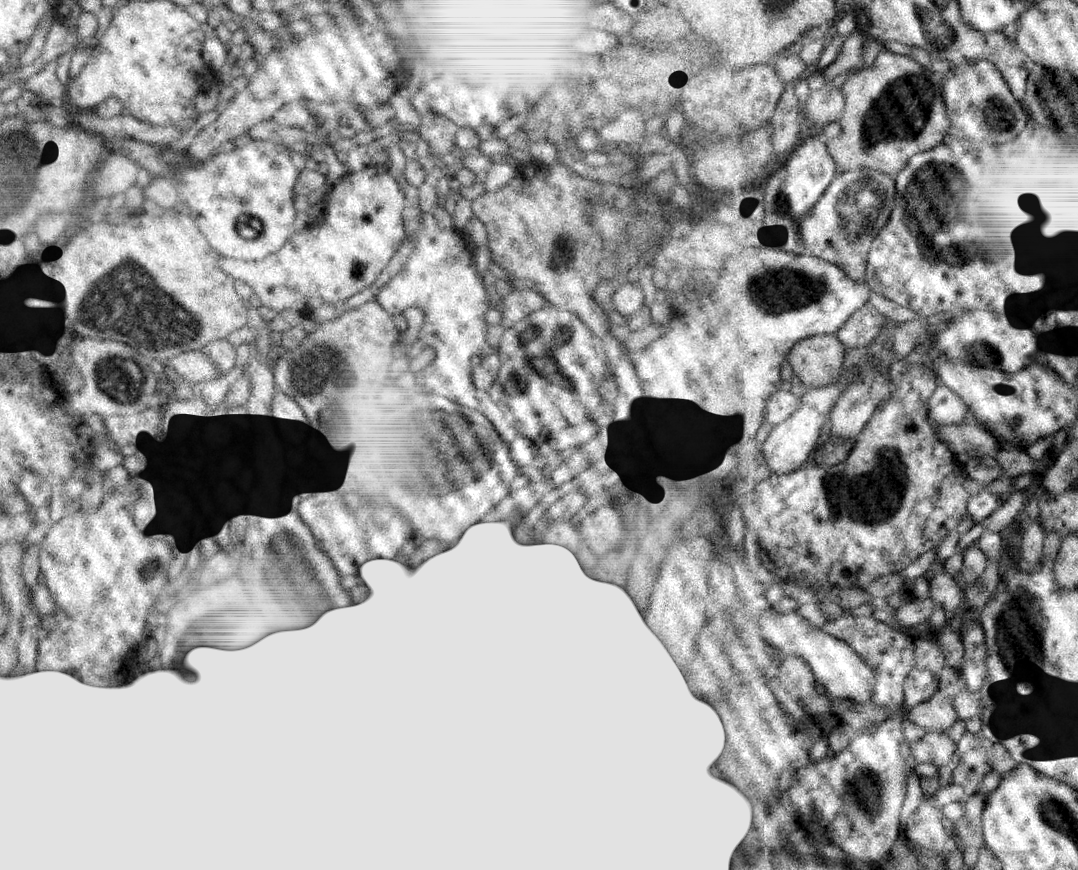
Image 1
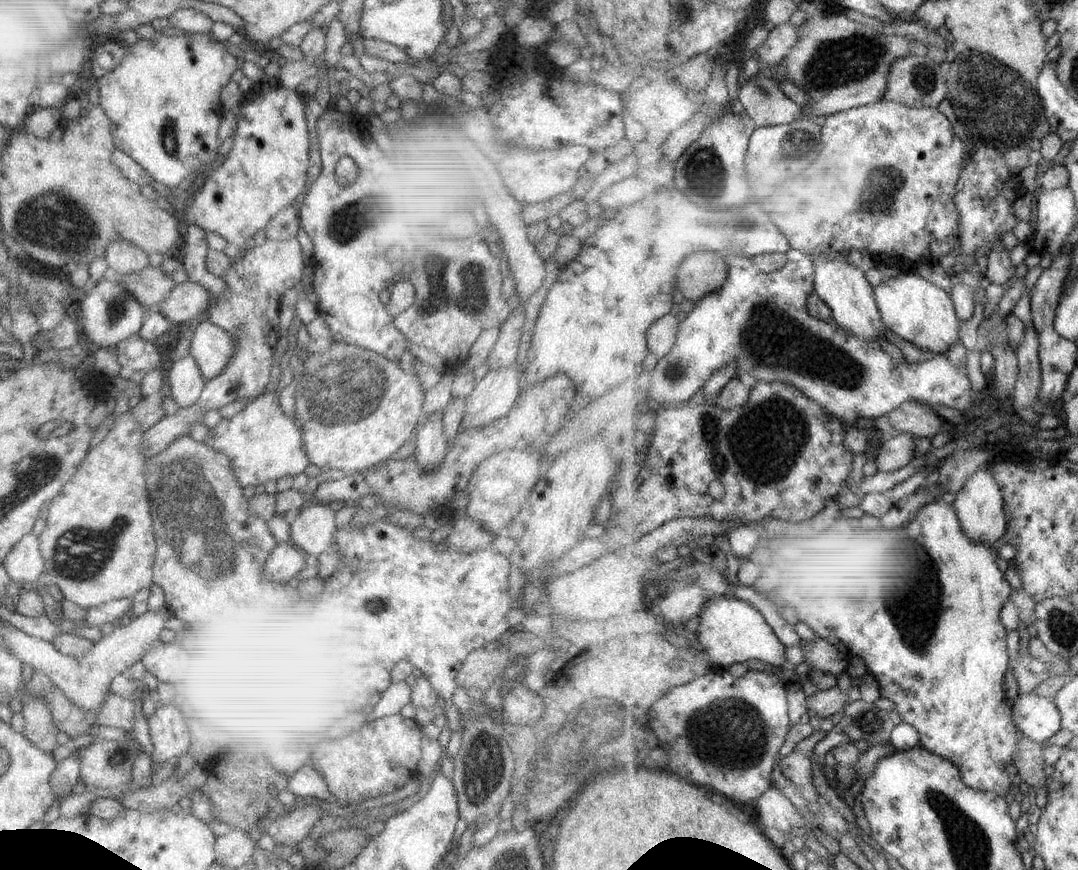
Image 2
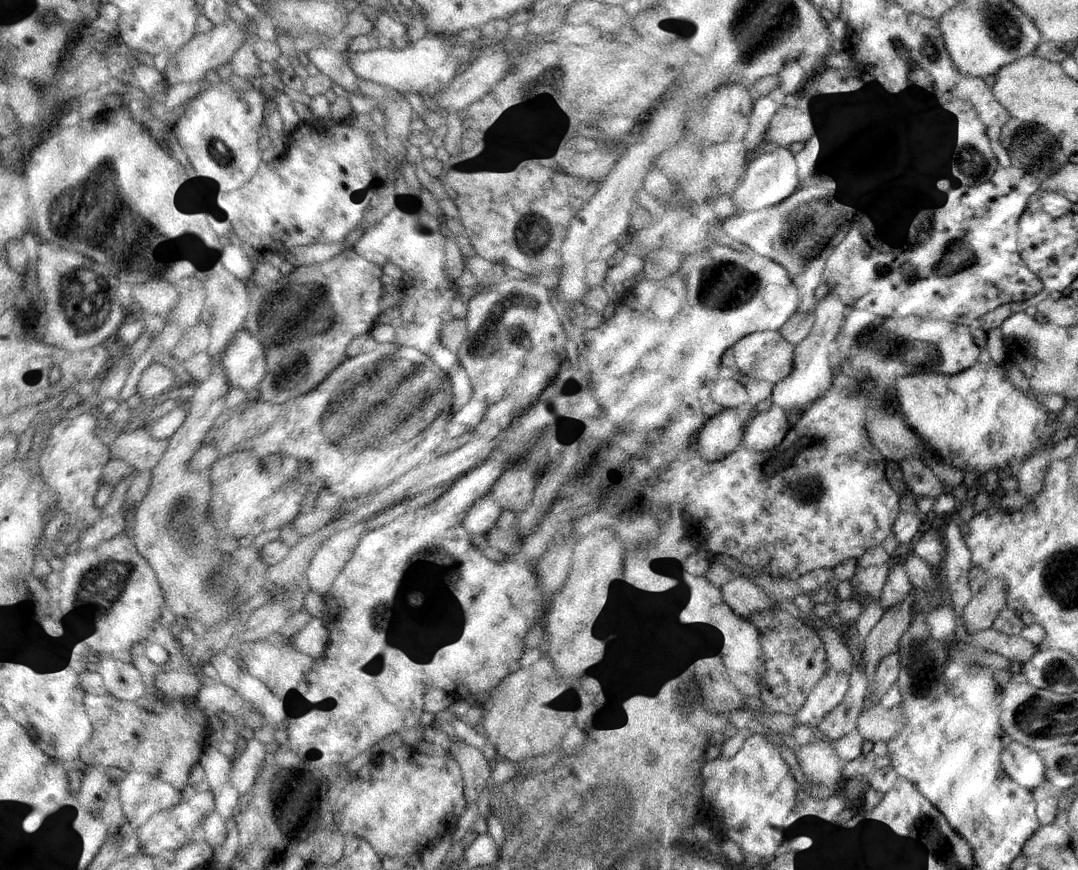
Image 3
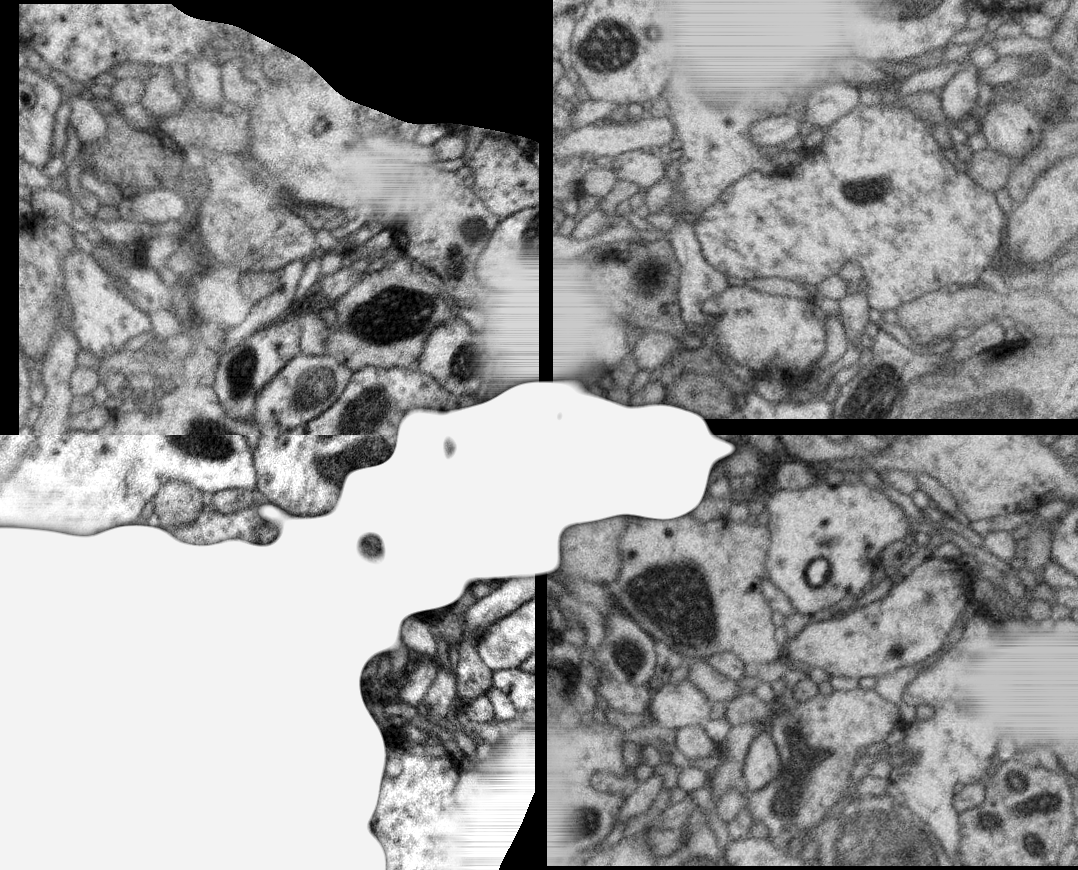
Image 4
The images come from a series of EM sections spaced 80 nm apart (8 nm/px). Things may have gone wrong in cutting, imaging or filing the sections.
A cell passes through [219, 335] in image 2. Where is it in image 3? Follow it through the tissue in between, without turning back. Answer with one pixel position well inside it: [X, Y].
[242, 357]

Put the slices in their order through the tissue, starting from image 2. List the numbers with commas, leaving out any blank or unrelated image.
2, 4, 1, 3

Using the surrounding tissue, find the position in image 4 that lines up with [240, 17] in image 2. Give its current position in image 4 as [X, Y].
[941, 492]

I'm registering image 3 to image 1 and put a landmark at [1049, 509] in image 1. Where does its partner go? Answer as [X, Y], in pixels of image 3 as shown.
[981, 535]

